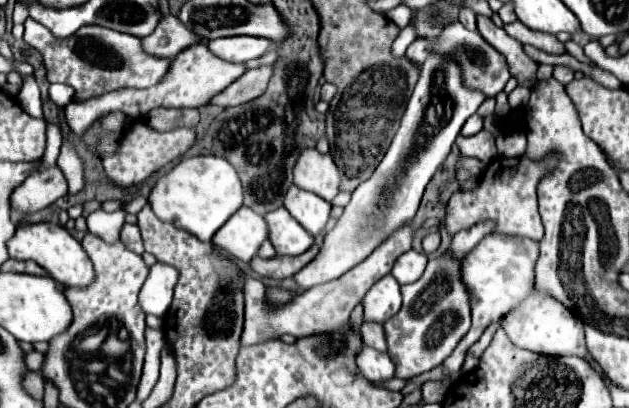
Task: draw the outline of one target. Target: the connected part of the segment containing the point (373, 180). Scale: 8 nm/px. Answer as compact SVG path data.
M435 50L427 56L421 66L419 82L415 84L401 118L401 126L381 164L367 182L355 188L351 202L345 206L337 226L327 232L315 260L293 276L299 290L309 290L315 284L337 280L365 260L393 230L413 220L425 186L431 182L435 172L441 170L455 138L461 132L461 126L477 112L485 98L487 96L483 96L483 92L463 84L463 74L455 60L435 54Z

